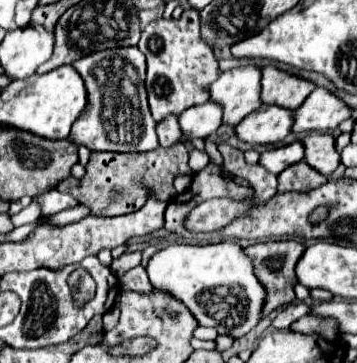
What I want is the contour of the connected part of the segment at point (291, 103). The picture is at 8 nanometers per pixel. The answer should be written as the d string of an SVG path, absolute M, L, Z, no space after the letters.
M266 66L262 72L262 102L284 106L288 110L296 110L316 88L316 84L292 76L276 66Z

